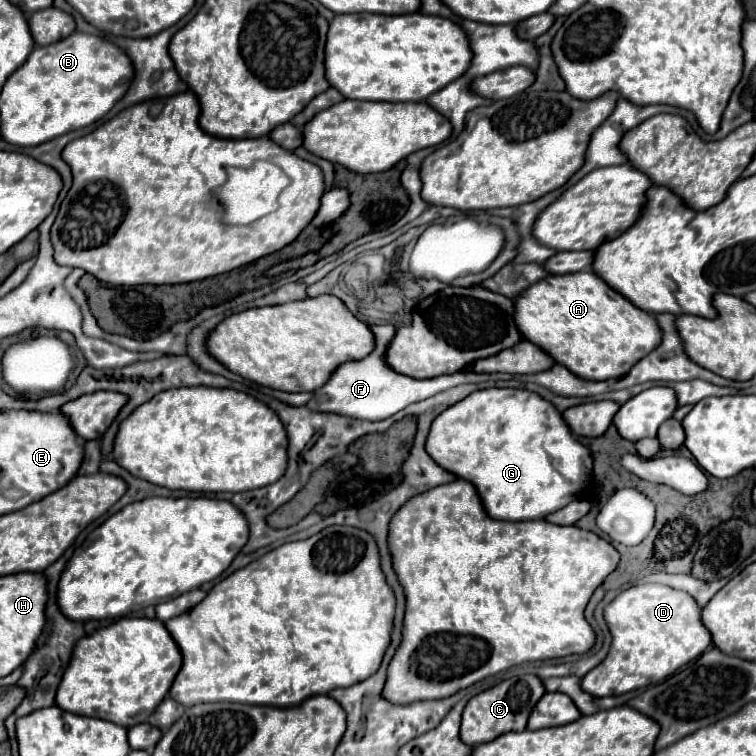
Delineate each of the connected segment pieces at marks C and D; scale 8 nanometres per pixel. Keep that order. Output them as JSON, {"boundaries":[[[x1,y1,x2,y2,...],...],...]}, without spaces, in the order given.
{"boundaries":[[[519,675,519,677,505,679,499,685,471,697,463,709,461,741,465,741,469,747,477,747,493,741,503,733,523,731,531,711,535,709,535,703,541,699,543,693,545,693,545,687,537,675]],[[645,583,629,587,605,607,605,621,613,635,611,649,603,663,581,679,581,687,593,697,621,695,655,685,697,659,711,645,711,633,701,621,697,601,689,593,667,585]]]}

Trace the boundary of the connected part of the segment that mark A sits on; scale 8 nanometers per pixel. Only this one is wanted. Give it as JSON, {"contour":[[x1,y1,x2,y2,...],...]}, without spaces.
{"contour":[[595,271,549,275,517,297,515,315,517,327,527,341,539,345,575,375,593,381,623,377,641,357,649,355,663,337,653,313,635,307]]}

